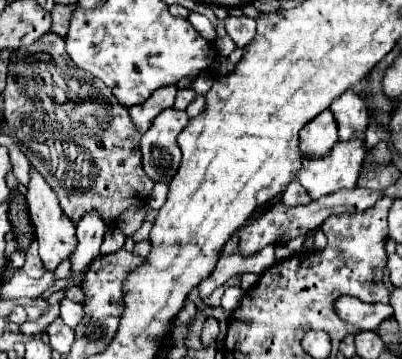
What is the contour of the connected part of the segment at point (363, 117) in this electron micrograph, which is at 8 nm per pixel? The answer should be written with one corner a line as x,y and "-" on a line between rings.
346,90
342,96
338,96
330,106
338,130
340,130
340,142
360,138
364,140
366,128
368,128
368,106
366,102
356,94
356,90

